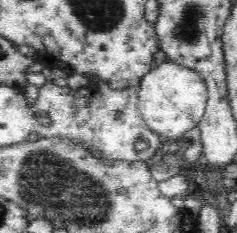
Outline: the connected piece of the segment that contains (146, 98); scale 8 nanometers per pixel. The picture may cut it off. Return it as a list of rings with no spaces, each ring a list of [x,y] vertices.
[[[167,61],[141,75],[137,86],[138,109],[145,126],[167,141],[175,140],[198,124],[206,101],[204,78],[192,68]]]

